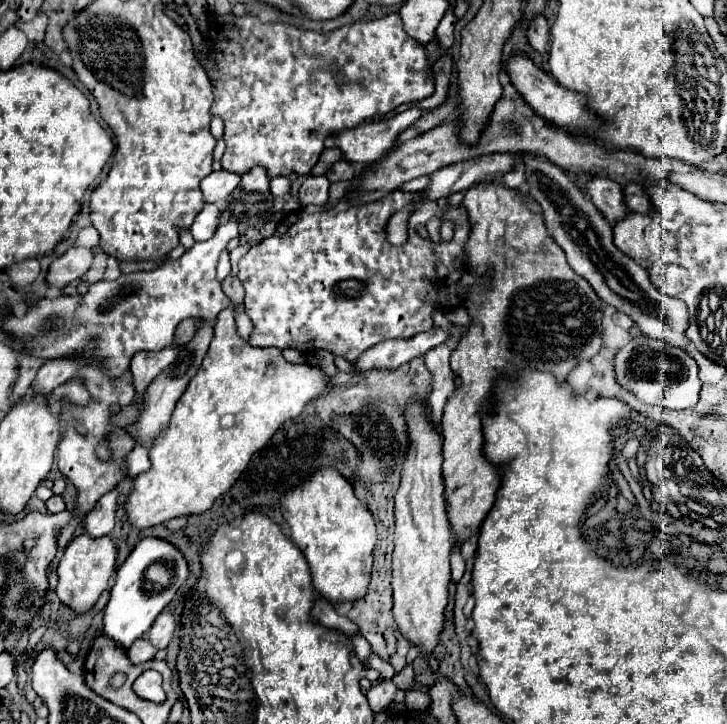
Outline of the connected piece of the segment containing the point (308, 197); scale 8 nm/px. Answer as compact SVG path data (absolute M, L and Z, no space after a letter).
M307 176L299 188L299 204L301 208L309 204L323 206L329 196L329 182L325 176Z

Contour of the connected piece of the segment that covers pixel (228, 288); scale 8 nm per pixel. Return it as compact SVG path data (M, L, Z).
M233 276L225 278L225 282L223 282L223 292L227 294L227 298L229 298L239 310L243 310L243 296L245 296L245 290L243 290L243 286L239 284L237 278L233 278Z

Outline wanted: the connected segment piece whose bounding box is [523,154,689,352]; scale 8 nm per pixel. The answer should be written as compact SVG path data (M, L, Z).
M529 154L523 156L523 162L529 194L543 206L545 224L555 242L567 254L571 268L591 284L603 304L609 304L619 312L631 316L631 320L645 336L687 352L685 330L689 328L689 314L683 300L669 298L659 292L651 284L647 270L641 268L635 260L627 258L623 252L619 252L619 248L615 248L613 226L603 218L595 204L567 178L567 174L559 166L535 160Z

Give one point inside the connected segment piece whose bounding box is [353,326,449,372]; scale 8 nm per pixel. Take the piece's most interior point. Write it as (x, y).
(391, 354)

